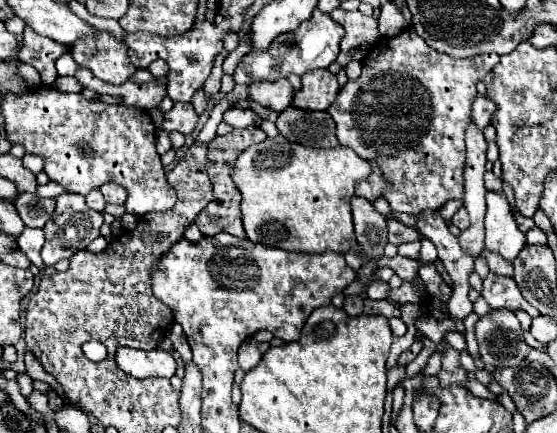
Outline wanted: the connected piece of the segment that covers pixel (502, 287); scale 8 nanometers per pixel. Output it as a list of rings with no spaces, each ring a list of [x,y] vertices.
[[[489,274],[483,280],[483,292],[481,296],[491,308],[505,308],[511,312],[525,310],[531,318],[535,318],[539,312],[527,304],[527,300],[521,296],[517,284],[513,278],[499,276],[499,274]]]

